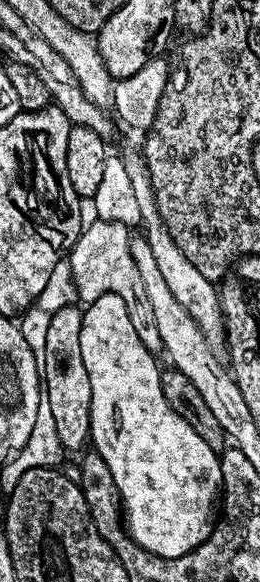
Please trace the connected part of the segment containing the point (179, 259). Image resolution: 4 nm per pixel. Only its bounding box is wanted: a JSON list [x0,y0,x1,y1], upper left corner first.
[125,156,226,351]

